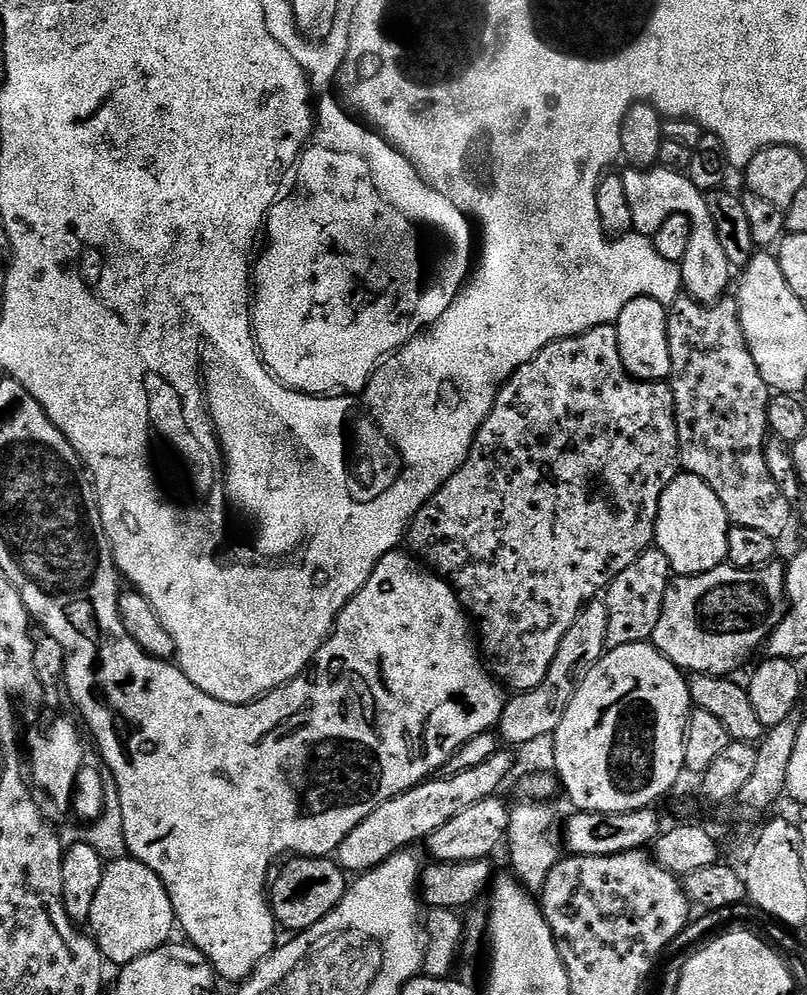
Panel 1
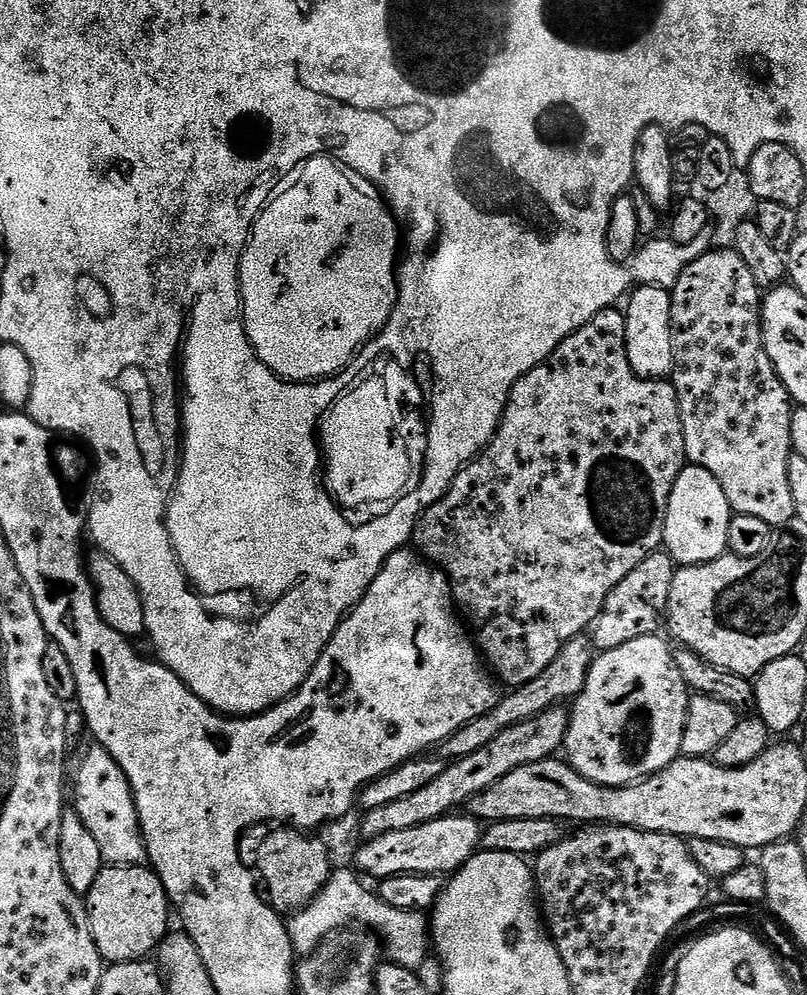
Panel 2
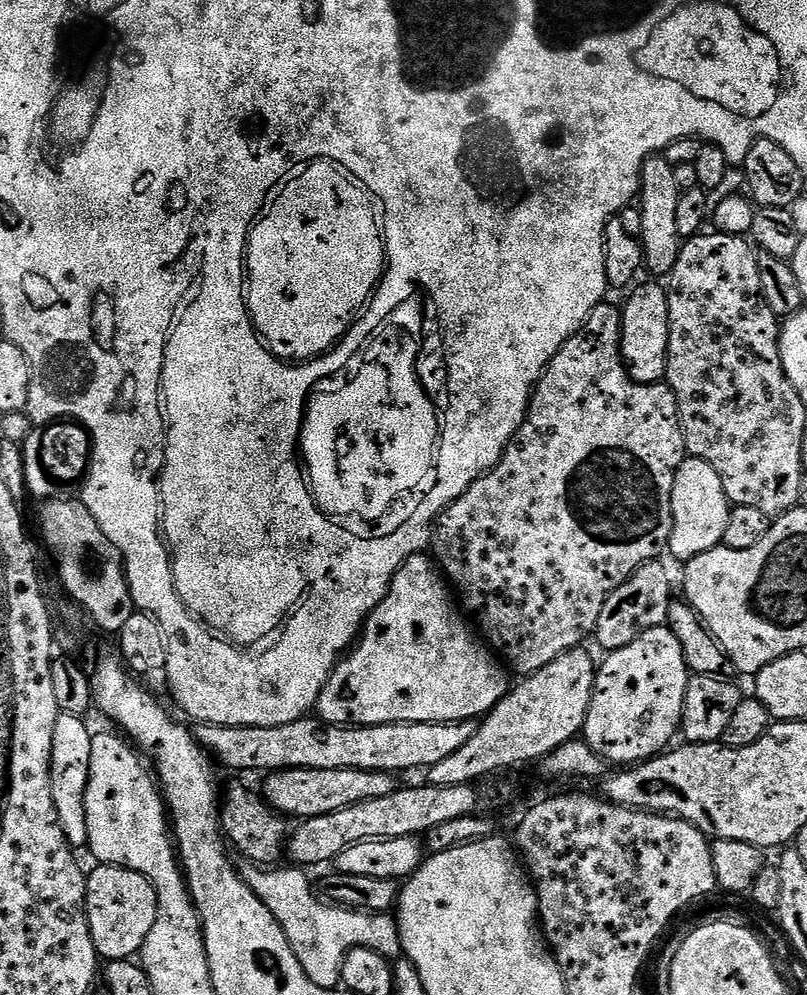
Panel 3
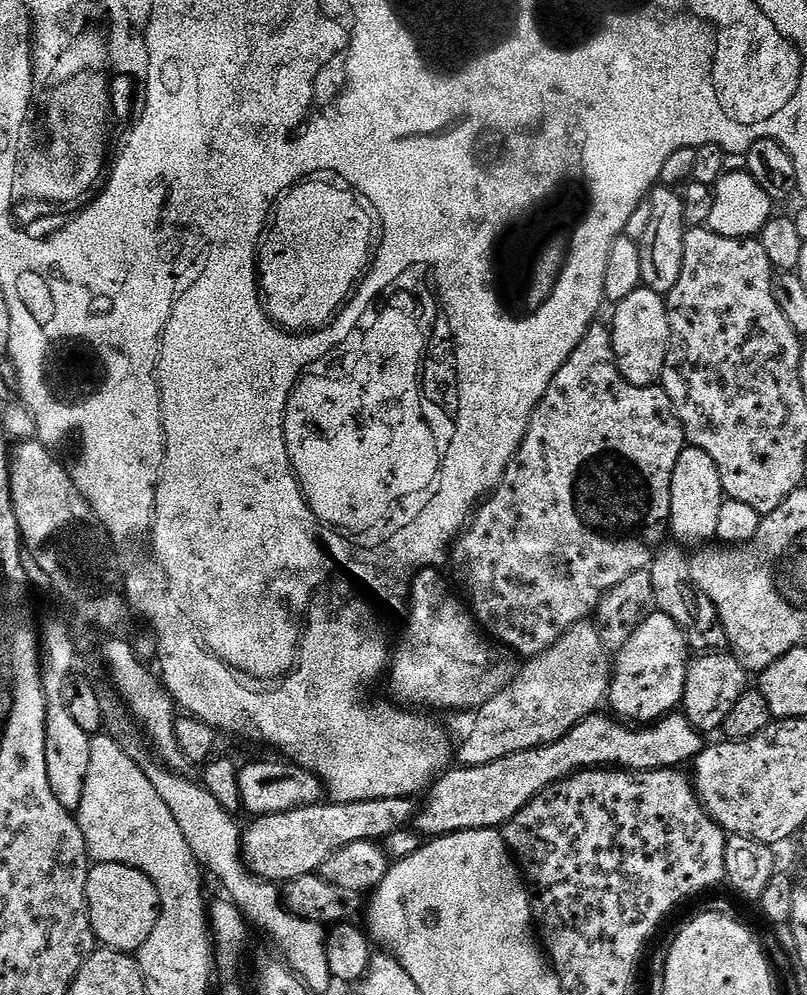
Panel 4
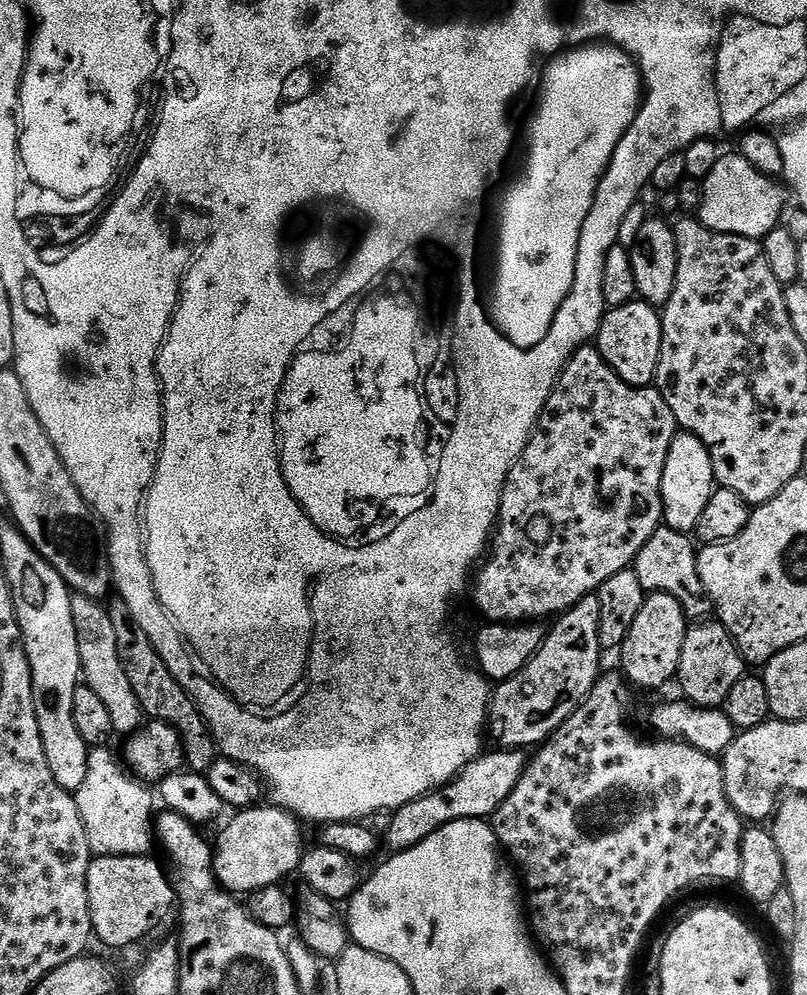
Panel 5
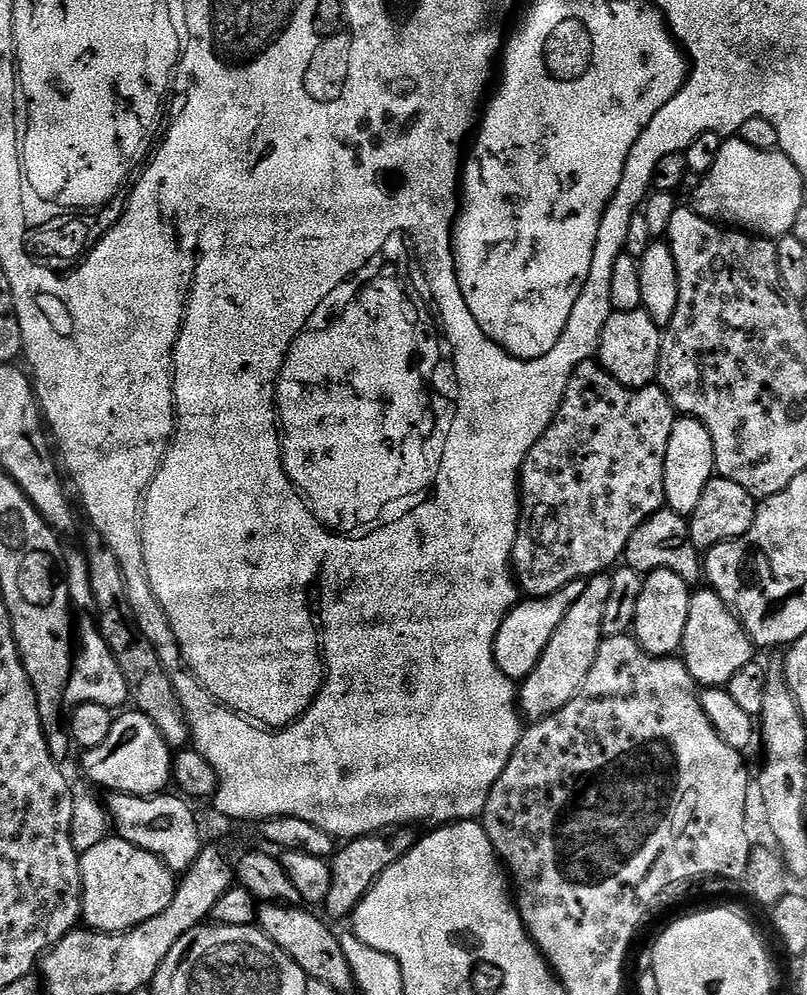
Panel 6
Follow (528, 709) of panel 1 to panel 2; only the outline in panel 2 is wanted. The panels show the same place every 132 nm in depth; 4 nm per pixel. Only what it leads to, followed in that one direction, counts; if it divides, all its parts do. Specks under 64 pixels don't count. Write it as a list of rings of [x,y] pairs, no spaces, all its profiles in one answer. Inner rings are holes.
[[[587,635],[575,636],[573,640],[566,642],[566,646],[562,646],[558,658],[554,658],[554,662],[550,662],[550,666],[546,666],[546,670],[542,670],[542,674],[538,674],[534,682],[526,682],[505,691],[508,693],[505,696],[503,693],[497,699],[496,705],[486,714],[482,714],[482,718],[474,718],[466,722],[466,726],[450,734],[444,743],[439,745],[439,755],[451,762],[466,758],[470,754],[478,754],[478,750],[482,750],[482,746],[490,746],[490,742],[494,742],[494,738],[498,738],[502,730],[510,730],[510,726],[518,726],[518,722],[526,722],[546,710],[563,705],[565,702],[575,701],[586,686],[586,678],[592,668],[593,659],[594,649],[591,639]]]

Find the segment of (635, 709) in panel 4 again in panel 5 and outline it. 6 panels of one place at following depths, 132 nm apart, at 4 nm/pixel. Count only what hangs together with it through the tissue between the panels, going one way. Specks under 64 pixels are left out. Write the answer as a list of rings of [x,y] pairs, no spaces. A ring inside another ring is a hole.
[[[654,592],[644,597],[642,611],[639,612],[630,634],[626,638],[623,675],[629,685],[640,688],[660,688],[677,679],[682,658],[682,642],[690,627],[689,617],[676,599],[665,592]]]

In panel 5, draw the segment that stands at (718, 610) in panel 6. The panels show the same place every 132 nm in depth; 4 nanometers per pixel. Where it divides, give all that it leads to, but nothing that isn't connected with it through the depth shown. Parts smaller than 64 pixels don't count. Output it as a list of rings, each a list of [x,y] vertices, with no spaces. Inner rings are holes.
[[[696,622],[689,627],[682,642],[678,685],[684,691],[681,692],[683,699],[689,704],[697,704],[703,708],[720,708],[726,702],[730,690],[734,690],[734,685],[746,675],[746,661],[723,624],[708,623]]]

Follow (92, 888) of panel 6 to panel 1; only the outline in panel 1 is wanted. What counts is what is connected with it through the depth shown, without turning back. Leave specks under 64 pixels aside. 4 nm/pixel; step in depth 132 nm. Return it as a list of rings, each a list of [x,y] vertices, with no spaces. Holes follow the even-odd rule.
[[[131,858],[113,860],[105,867],[87,927],[109,965],[123,966],[158,950],[173,939],[172,927],[175,929],[177,924],[172,899],[154,870]]]

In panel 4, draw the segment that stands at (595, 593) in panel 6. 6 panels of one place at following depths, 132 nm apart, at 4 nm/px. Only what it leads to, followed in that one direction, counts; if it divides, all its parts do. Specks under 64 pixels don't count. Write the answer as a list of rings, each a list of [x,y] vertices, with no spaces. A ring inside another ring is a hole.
[[[585,622],[570,626],[554,646],[550,646],[542,654],[531,657],[528,664],[519,669],[515,678],[490,702],[475,709],[476,721],[460,748],[459,763],[463,767],[482,766],[486,762],[498,762],[498,758],[506,758],[506,754],[518,754],[518,750],[530,750],[543,744],[554,742],[562,738],[562,734],[569,732],[582,718],[591,716],[605,703],[610,683],[610,654],[602,646],[602,638],[598,638],[595,623]]]

